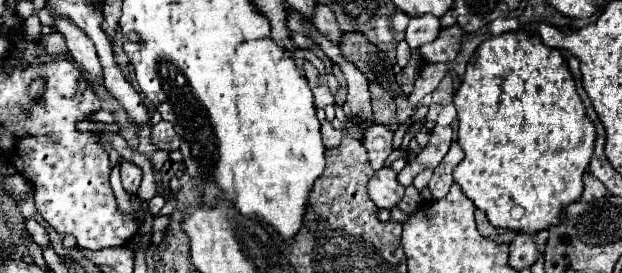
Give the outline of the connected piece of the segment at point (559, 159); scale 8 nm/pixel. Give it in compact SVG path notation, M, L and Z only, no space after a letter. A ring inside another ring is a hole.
M512 30L512 32L504 32L500 36L492 36L488 40L484 40L478 50L474 60L466 66L466 74L464 80L460 84L460 88L454 94L454 106L458 110L458 122L460 122L460 130L458 130L458 144L464 150L464 160L454 168L454 182L462 186L464 194L476 204L476 208L484 210L490 224L492 226L500 226L500 228L512 228L518 232L538 232L548 228L550 224L558 224L562 210L570 204L576 202L580 198L580 192L584 190L582 186L582 174L588 168L588 162L592 158L594 152L594 140L596 140L596 130L594 124L590 122L590 118L586 116L584 104L576 92L576 84L574 78L568 70L568 62L564 58L564 54L556 48L548 48L542 44L538 34L526 32L526 30Z

